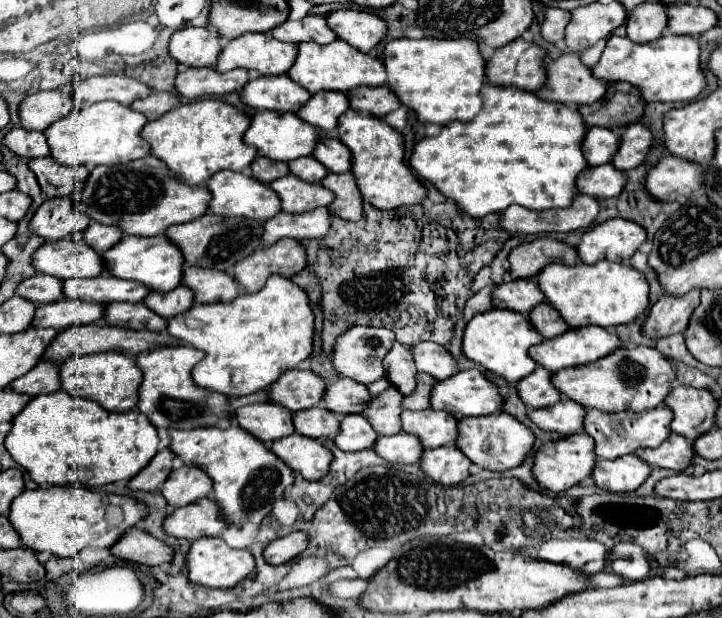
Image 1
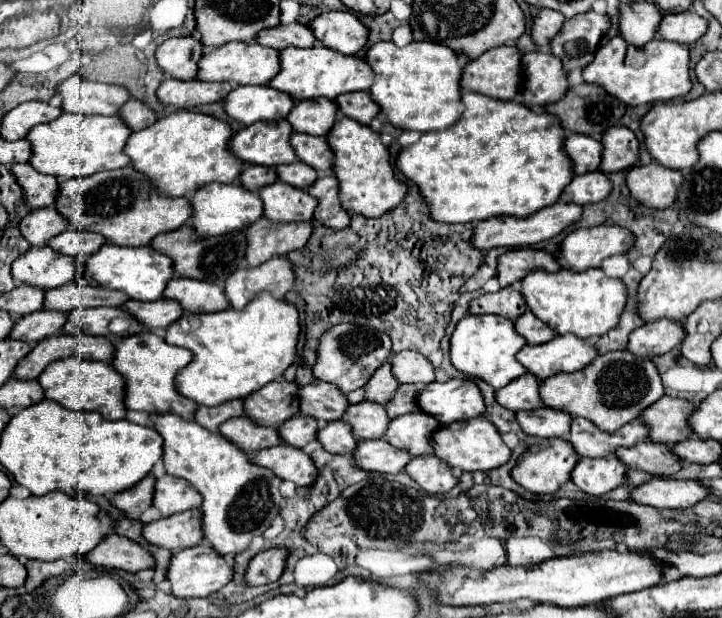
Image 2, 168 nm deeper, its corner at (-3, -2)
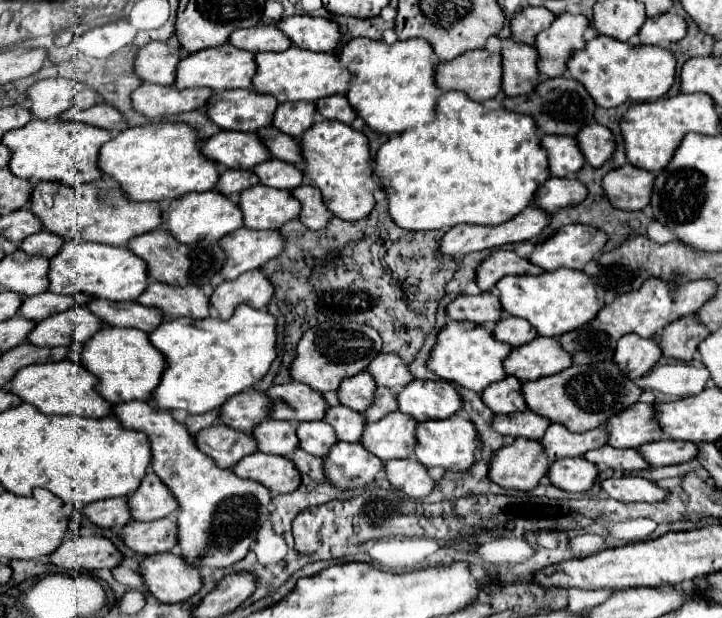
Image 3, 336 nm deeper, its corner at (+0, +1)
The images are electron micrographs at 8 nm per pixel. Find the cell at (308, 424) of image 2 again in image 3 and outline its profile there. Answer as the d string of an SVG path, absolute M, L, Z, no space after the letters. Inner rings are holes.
M263 420L259 426L253 428L253 438L257 442L257 450L265 454L285 456L297 448L293 422Z

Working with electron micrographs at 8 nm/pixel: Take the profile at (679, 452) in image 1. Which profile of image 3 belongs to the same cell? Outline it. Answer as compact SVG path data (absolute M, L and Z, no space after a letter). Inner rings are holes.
M601 446L597 450L589 450L587 454L583 454L583 458L597 464L597 466L601 466L601 464L609 466L615 472L631 472L631 470L649 468L649 464L633 448L619 450L619 448L611 448L611 446Z

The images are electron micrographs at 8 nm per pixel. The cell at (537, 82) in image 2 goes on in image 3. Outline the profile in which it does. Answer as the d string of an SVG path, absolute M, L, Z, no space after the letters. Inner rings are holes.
M511 38L501 40L501 66L505 96L529 94L529 90L535 88L535 82L539 82L535 46L527 46Z

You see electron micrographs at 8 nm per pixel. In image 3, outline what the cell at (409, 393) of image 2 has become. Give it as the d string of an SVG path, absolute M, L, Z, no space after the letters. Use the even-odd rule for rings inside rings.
M377 388L373 394L373 404L365 410L365 422L377 422L389 412L395 412L395 390Z

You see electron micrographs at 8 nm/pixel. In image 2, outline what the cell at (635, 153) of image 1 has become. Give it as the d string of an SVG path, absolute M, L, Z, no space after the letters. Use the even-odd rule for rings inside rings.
M624 125L610 127L604 133L602 143L604 143L604 155L602 155L600 171L616 173L616 171L624 171L624 169L638 165L640 143L628 127Z

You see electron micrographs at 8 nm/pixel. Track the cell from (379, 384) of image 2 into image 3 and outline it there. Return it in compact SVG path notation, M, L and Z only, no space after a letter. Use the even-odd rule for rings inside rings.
M359 372L351 378L343 378L343 382L337 388L337 398L339 404L357 410L357 412L365 412L367 406L371 406L371 398L375 392L375 382L371 382L367 372Z

